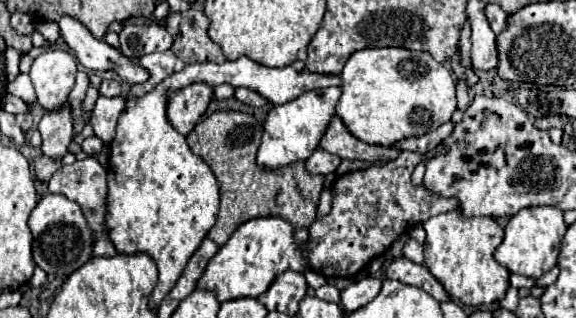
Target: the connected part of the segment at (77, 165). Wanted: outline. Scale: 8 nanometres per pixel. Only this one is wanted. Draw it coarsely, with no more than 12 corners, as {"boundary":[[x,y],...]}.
{"boundary":[[95,158],[61,166],[53,194],[77,202],[97,234],[93,256],[113,256],[103,216],[107,170]]}

